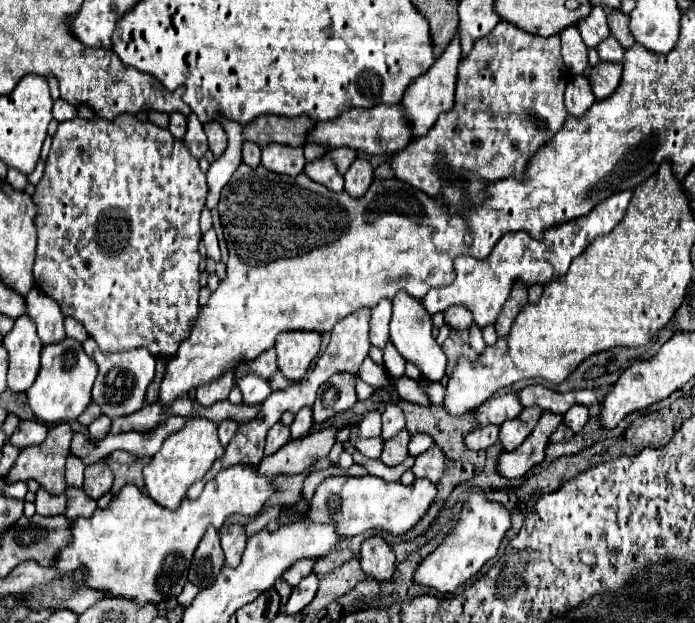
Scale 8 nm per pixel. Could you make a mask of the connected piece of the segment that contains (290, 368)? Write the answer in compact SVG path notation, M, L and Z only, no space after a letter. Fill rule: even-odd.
M306 330L284 332L276 338L276 350L280 372L288 380L298 382L306 374L310 362L318 356L320 334Z

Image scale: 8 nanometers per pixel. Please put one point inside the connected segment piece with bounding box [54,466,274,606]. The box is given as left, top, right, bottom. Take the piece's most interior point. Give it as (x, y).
(134, 549)

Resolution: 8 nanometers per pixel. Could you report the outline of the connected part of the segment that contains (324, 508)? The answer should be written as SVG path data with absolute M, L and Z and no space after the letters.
M370 474L360 478L330 476L318 484L306 516L310 522L332 522L336 526L336 534L342 538L352 538L370 528L380 528L400 536L426 514L434 498L436 486L424 478L416 478L410 486L402 486L400 482L384 482L382 478Z

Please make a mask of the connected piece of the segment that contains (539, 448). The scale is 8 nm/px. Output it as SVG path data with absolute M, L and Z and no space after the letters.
M544 412L530 436L512 452L502 452L496 462L496 472L504 478L522 478L528 470L536 468L544 460L544 450L548 446L550 434L560 426L562 416Z

